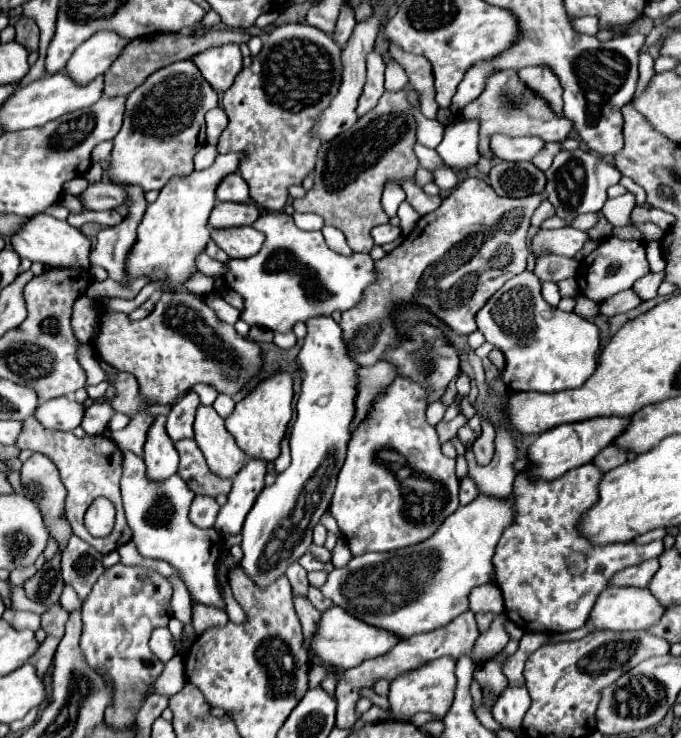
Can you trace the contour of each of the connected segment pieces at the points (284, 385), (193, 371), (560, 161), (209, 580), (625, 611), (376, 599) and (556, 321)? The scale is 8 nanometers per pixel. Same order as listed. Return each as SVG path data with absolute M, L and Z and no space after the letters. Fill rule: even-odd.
M280 372L258 384L242 402L236 404L234 412L226 418L226 430L236 438L238 448L248 456L264 462L274 462L280 456L280 442L286 436L288 422L292 418L292 376Z
M164 292L162 298L158 300L156 308L152 310L152 314L140 322L132 322L126 314L120 314L120 312L108 312L104 302L98 304L98 312L100 312L100 316L98 316L100 328L98 328L96 336L92 338L92 348L94 348L96 356L100 356L106 364L114 366L116 370L134 374L138 380L140 396L148 406L174 404L176 398L186 396L186 392L196 384L208 384L208 386L216 388L218 394L234 396L254 376L258 376L264 366L262 350L254 340L240 336L234 330L234 326L220 322L216 318L216 314L208 306L202 304L200 298L190 296L190 294Z
M576 148L572 152L562 152L554 158L554 164L546 170L546 198L554 204L556 214L564 220L572 220L578 214L584 212L598 212L602 210L606 202L606 190L612 184L618 184L620 172L616 166L606 162L594 152L588 152L584 148Z
M124 452L124 478L120 490L126 522L132 530L132 542L140 554L146 558L160 558L176 566L180 570L180 578L196 602L224 608L216 584L216 562L220 558L222 536L210 528L198 528L188 520L188 510L194 494L186 482L180 476L176 476L176 480L154 482L146 476L144 460L132 452Z
M608 586L596 598L596 604L584 624L584 630L590 634L594 630L612 630L612 632L626 632L626 630L648 630L654 626L664 614L664 606L650 594L648 588L618 588Z
M478 496L466 506L460 506L454 514L450 514L440 530L436 530L428 540L400 548L396 552L384 554L364 554L352 558L344 568L336 568L328 574L326 586L320 588L326 598L334 602L334 606L344 608L358 620L392 632L398 640L406 640L414 634L436 630L448 624L452 618L460 616L468 610L468 594L472 588L488 584L488 576L492 572L492 554L494 546L504 530L514 518L512 500L496 500L488 496Z
M524 270L516 278L510 278L480 310L476 324L478 330L484 334L484 338L496 346L504 358L506 358L506 368L502 370L502 382L508 390L512 392L560 392L560 390L570 390L570 388L580 388L582 382L594 372L596 368L596 352L600 348L600 332L598 328L584 320L582 316L574 312L560 312L554 306L550 306L542 298L542 282L534 272Z

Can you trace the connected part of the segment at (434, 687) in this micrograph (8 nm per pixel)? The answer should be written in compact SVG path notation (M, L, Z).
M442 656L436 658L416 670L410 670L406 674L400 674L398 678L394 678L390 682L390 690L388 690L388 700L390 706L396 714L398 720L410 720L412 714L416 712L430 712L438 718L444 718L444 714L448 712L448 706L454 698L454 690L456 690L456 662L450 656Z

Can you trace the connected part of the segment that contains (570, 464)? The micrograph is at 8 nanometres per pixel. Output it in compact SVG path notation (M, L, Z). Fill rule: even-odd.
M592 418L586 422L574 422L574 424L560 424L558 428L552 428L548 432L542 432L534 444L528 448L528 474L536 480L556 480L562 474L566 474L572 468L580 468L594 460L594 456L614 442L614 438L624 432L628 424L628 418Z

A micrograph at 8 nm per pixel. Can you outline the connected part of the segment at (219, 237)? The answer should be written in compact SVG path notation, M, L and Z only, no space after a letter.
M252 226L212 228L212 240L230 258L248 258L260 250L260 246L264 242L264 234L260 234Z

